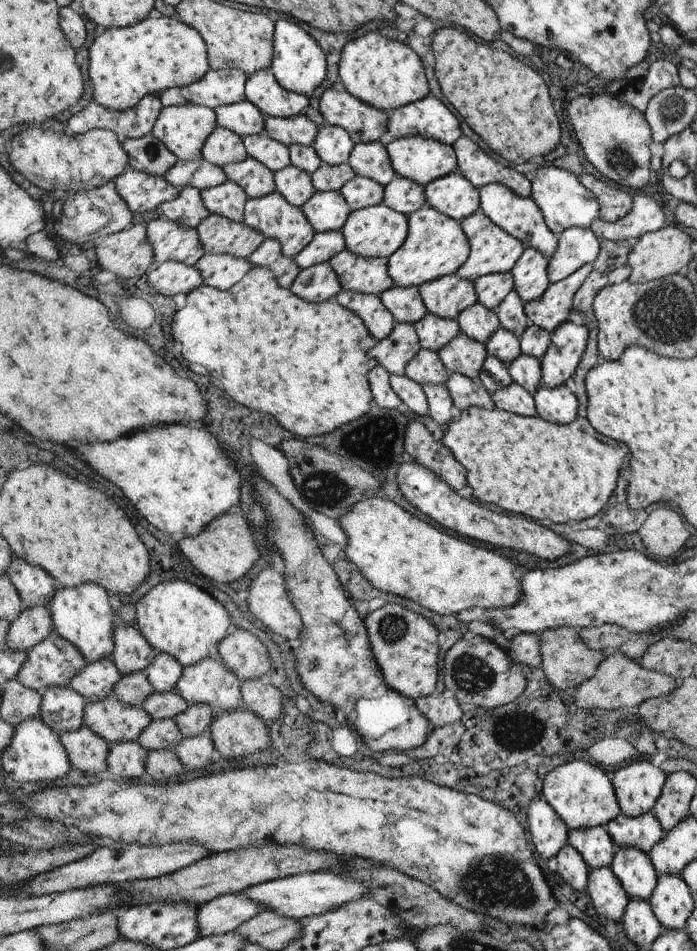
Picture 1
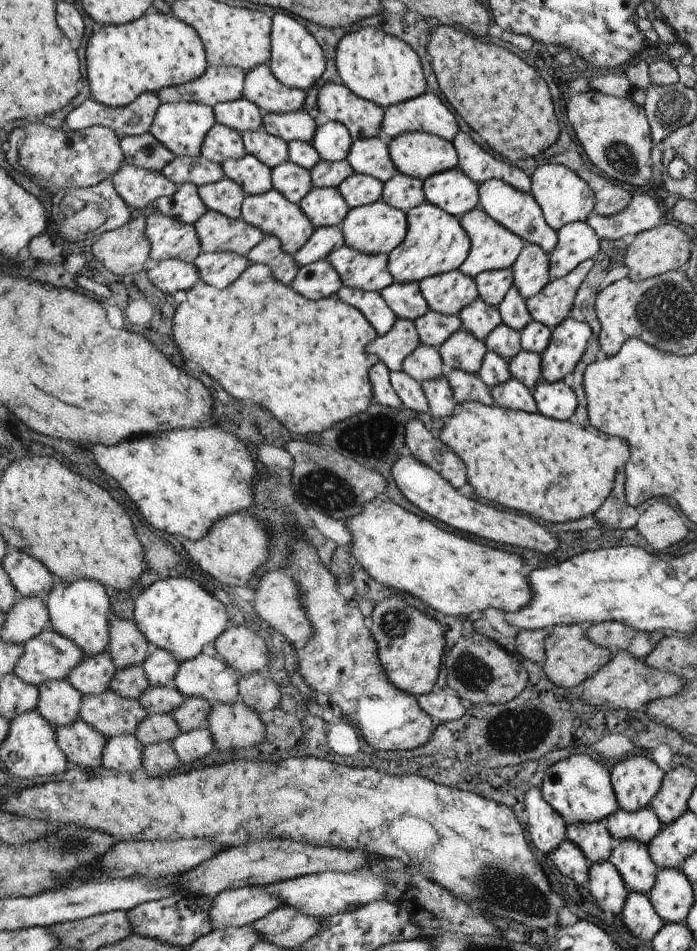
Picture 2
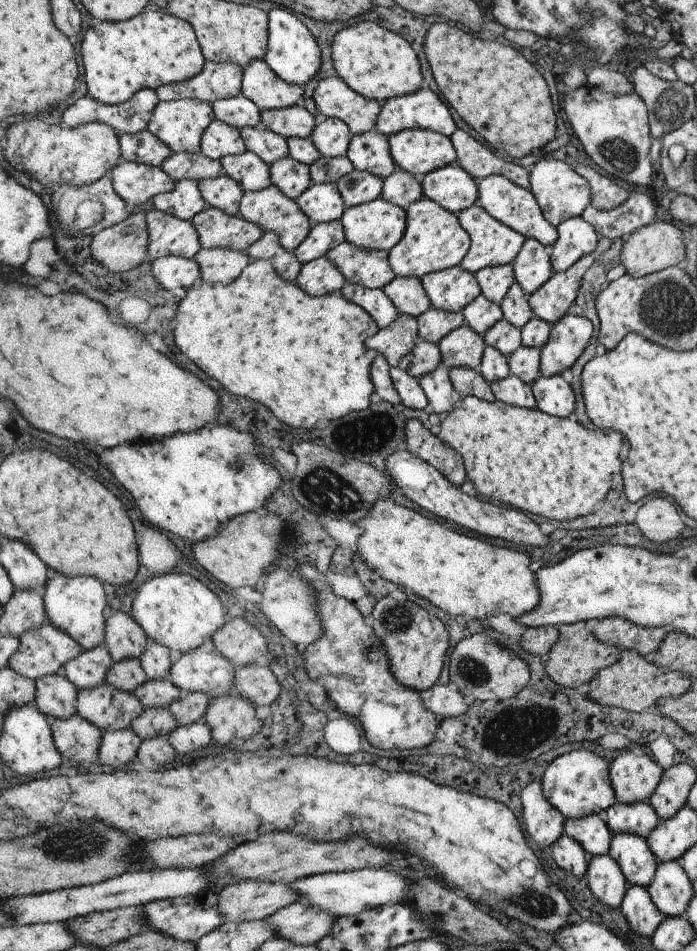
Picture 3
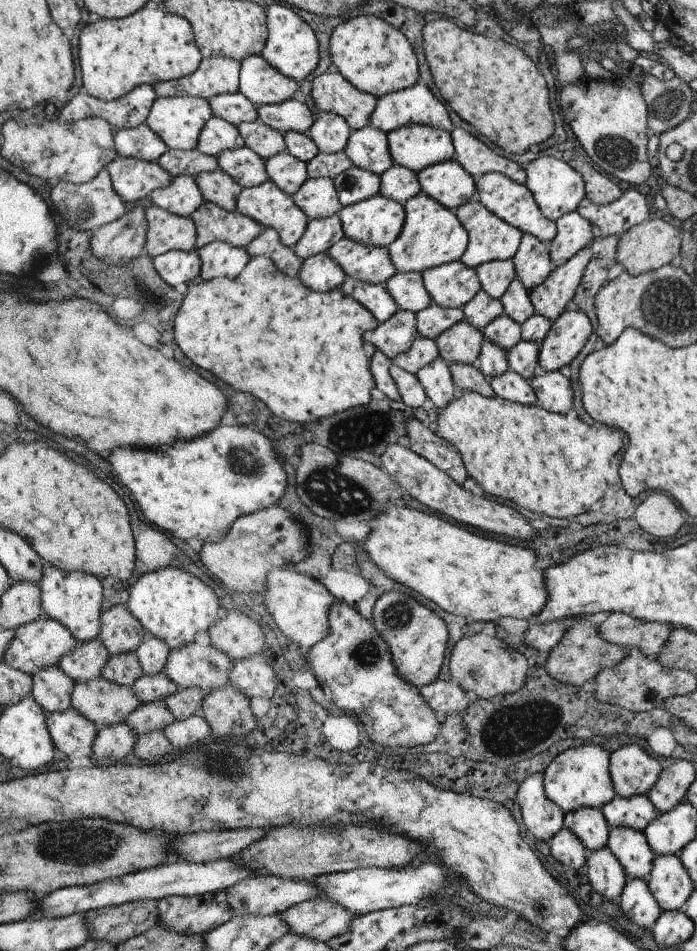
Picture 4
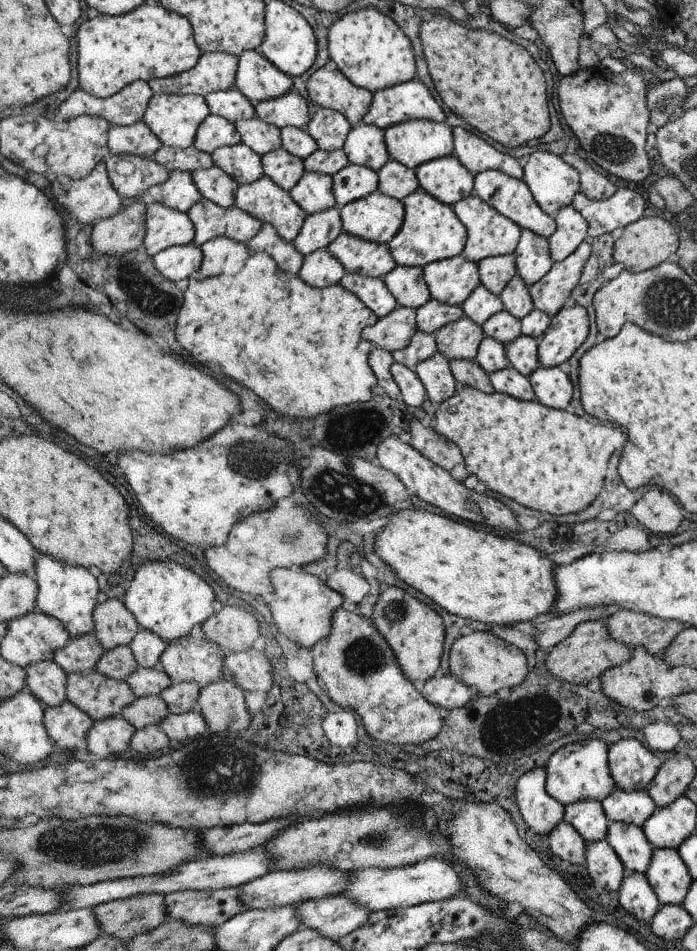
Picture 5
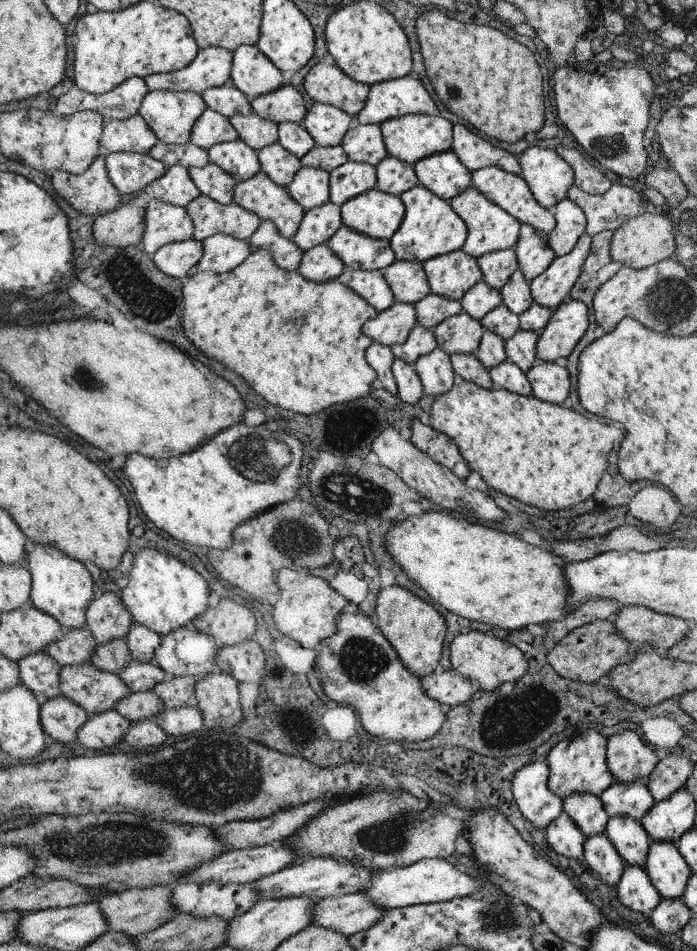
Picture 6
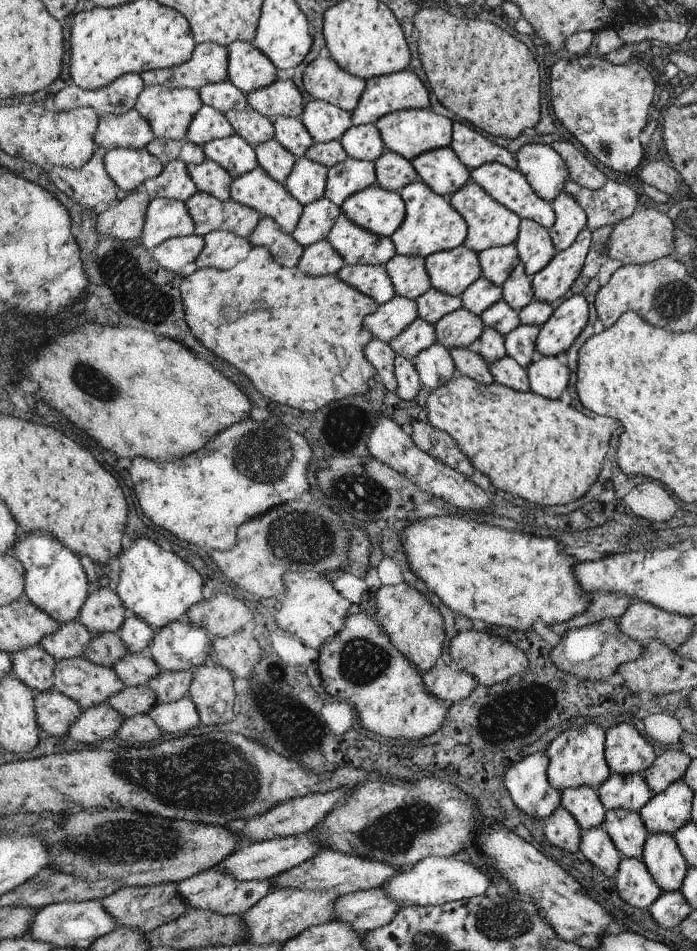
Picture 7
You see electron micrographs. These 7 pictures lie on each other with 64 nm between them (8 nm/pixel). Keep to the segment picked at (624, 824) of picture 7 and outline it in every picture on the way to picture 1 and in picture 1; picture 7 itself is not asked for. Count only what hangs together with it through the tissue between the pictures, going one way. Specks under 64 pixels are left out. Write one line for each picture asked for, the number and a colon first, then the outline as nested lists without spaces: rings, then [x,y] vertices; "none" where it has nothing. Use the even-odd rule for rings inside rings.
1: [[[619,848],[609,868],[623,884],[629,900],[637,898],[649,902],[655,886],[659,884],[659,874],[651,864],[649,854],[639,848]]]
2: [[[619,840],[609,856],[609,862],[623,876],[627,890],[647,894],[653,888],[659,868],[651,860],[647,844],[637,840]]]
3: [[[613,834],[609,856],[617,860],[629,886],[647,888],[651,884],[657,870],[657,858],[645,838],[635,834]]]
4: [[[611,828],[607,848],[623,864],[627,878],[647,880],[647,874],[653,870],[655,852],[647,844],[645,832],[633,828]]]
5: [[[609,822],[605,840],[617,852],[627,872],[631,874],[647,872],[651,864],[651,856],[653,856],[653,846],[647,840],[643,828],[635,824],[625,824],[625,822]]]
6: [[[613,816],[603,832],[627,866],[643,866],[649,852],[649,834],[641,822],[627,816]]]

